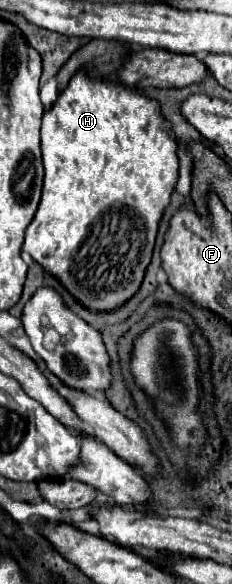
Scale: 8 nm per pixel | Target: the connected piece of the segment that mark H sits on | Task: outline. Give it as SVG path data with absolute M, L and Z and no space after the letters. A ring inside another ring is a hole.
M78 72L68 88L64 92L60 92L56 104L44 114L42 118L42 130L40 130L40 148L42 148L42 164L44 164L44 190L42 190L42 200L38 206L38 212L34 216L34 220L30 222L30 226L26 228L26 240L22 246L24 254L30 254L30 258L34 262L38 262L44 272L52 274L54 278L58 278L58 282L76 298L78 304L82 304L84 308L92 310L92 312L112 312L120 306L124 306L142 286L146 268L152 260L152 250L154 250L154 242L156 242L156 234L158 234L158 224L162 220L162 214L166 210L166 206L170 204L170 196L176 188L178 182L178 144L172 136L168 136L166 130L162 130L164 118L160 114L160 104L138 94L136 90L124 88L122 84L116 82L106 82L106 80L94 80L94 78L86 78L86 74Z

